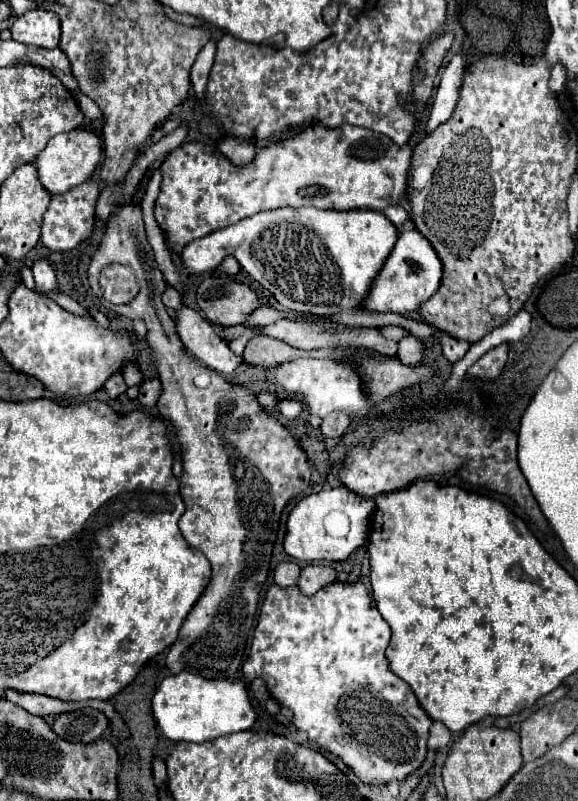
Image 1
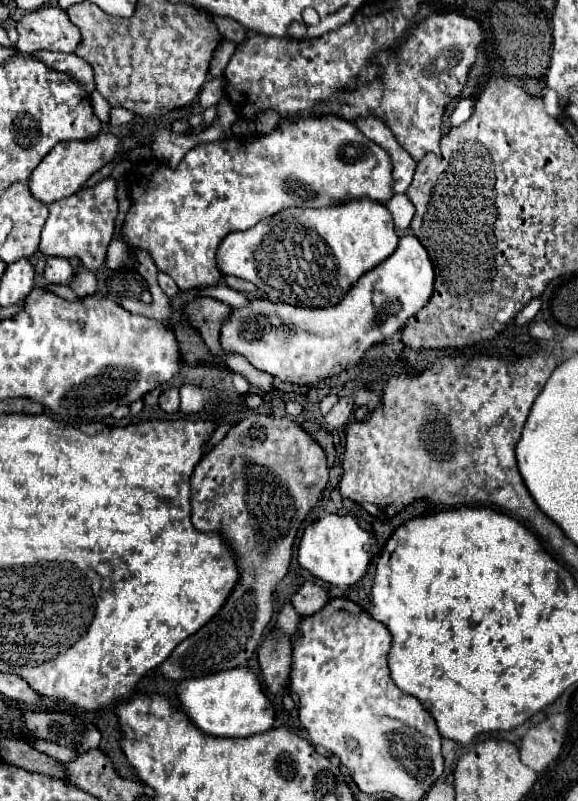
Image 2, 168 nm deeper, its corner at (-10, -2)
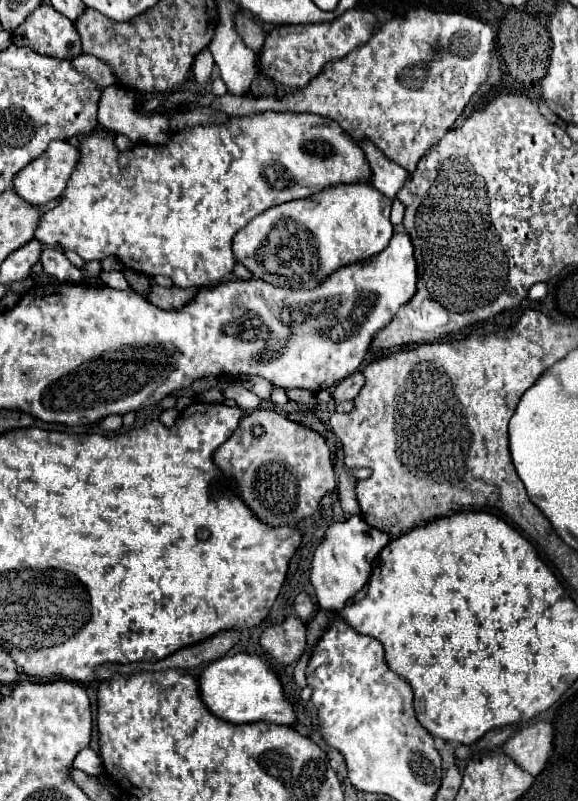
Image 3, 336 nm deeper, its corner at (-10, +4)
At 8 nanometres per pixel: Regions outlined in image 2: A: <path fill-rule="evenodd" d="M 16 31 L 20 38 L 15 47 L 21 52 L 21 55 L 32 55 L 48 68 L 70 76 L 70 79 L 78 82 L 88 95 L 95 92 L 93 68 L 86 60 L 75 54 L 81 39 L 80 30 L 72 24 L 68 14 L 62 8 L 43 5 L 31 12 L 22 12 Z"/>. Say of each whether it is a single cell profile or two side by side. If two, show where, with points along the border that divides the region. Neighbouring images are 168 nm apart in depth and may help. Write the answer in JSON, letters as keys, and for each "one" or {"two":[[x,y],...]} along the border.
{"A":{"two":[[74,53],[40,49],[30,54]]}}

